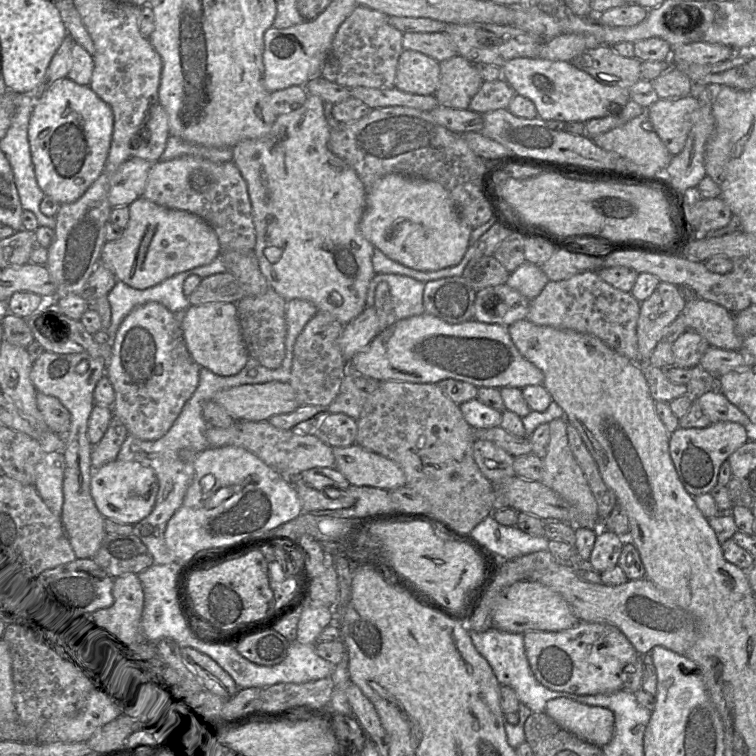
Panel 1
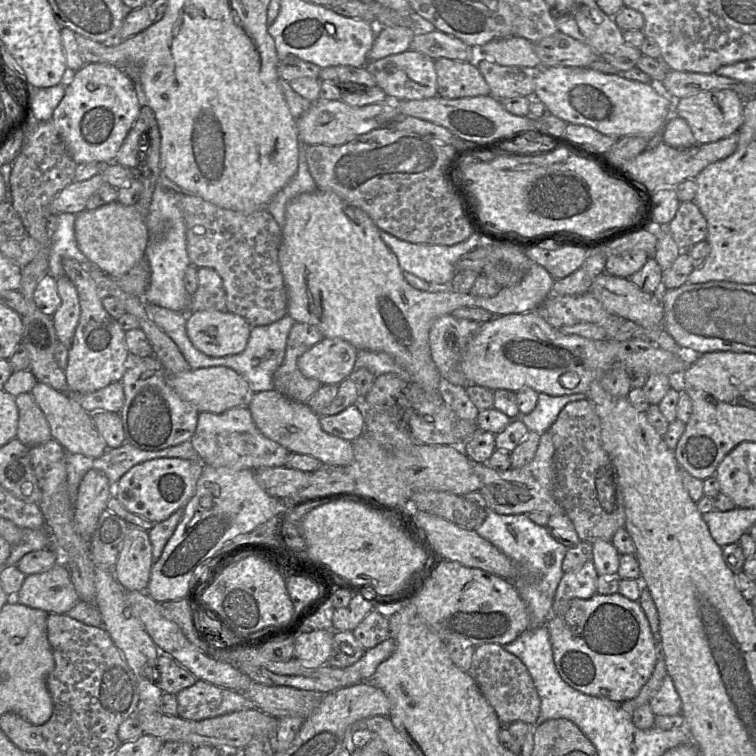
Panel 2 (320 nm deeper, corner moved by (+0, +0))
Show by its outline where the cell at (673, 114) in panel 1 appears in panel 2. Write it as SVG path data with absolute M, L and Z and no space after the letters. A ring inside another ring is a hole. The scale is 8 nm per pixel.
M729 89L700 91L674 100L674 114L684 119L698 144L716 142L737 133L743 123L745 99Z

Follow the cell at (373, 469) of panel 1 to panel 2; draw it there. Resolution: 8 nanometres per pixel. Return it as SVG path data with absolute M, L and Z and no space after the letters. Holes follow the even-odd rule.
M274 389L255 392L248 409L257 428L291 453L310 455L322 464L340 467L346 467L354 458L352 442L326 433L320 425L320 417L306 403L290 400Z

